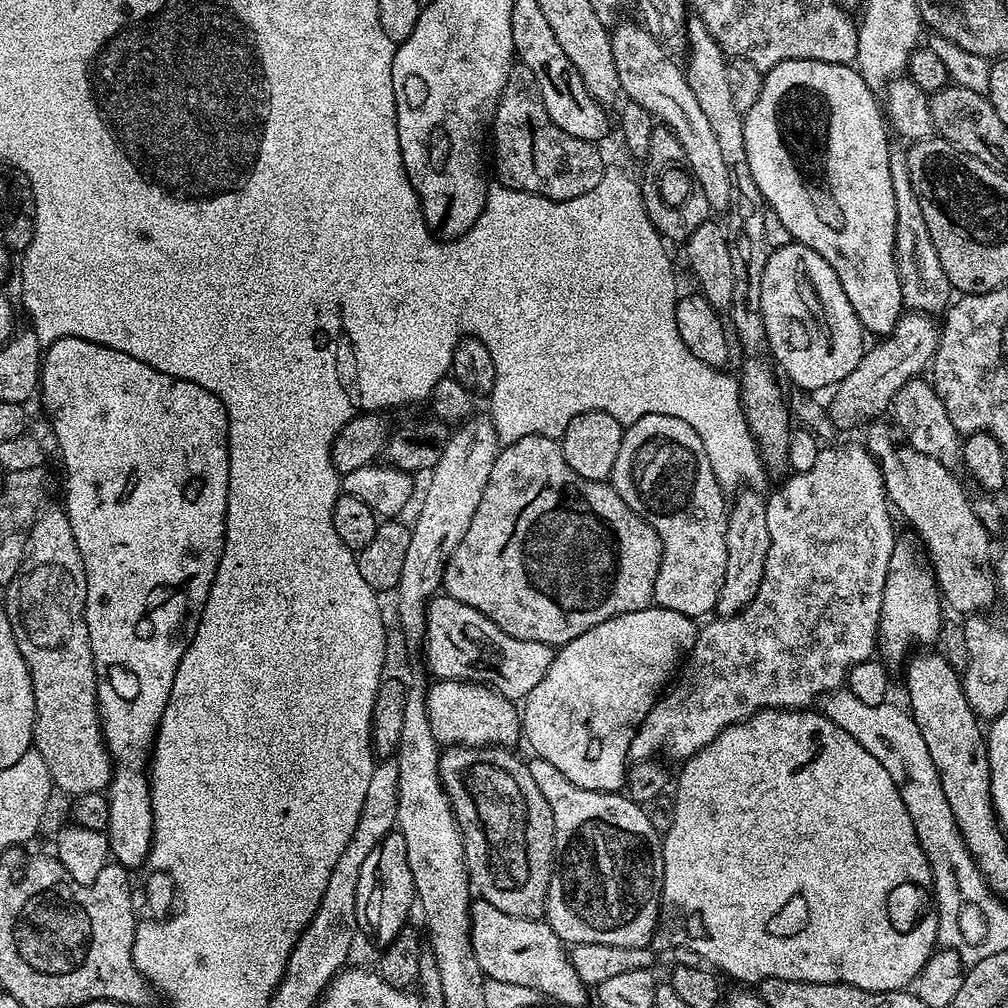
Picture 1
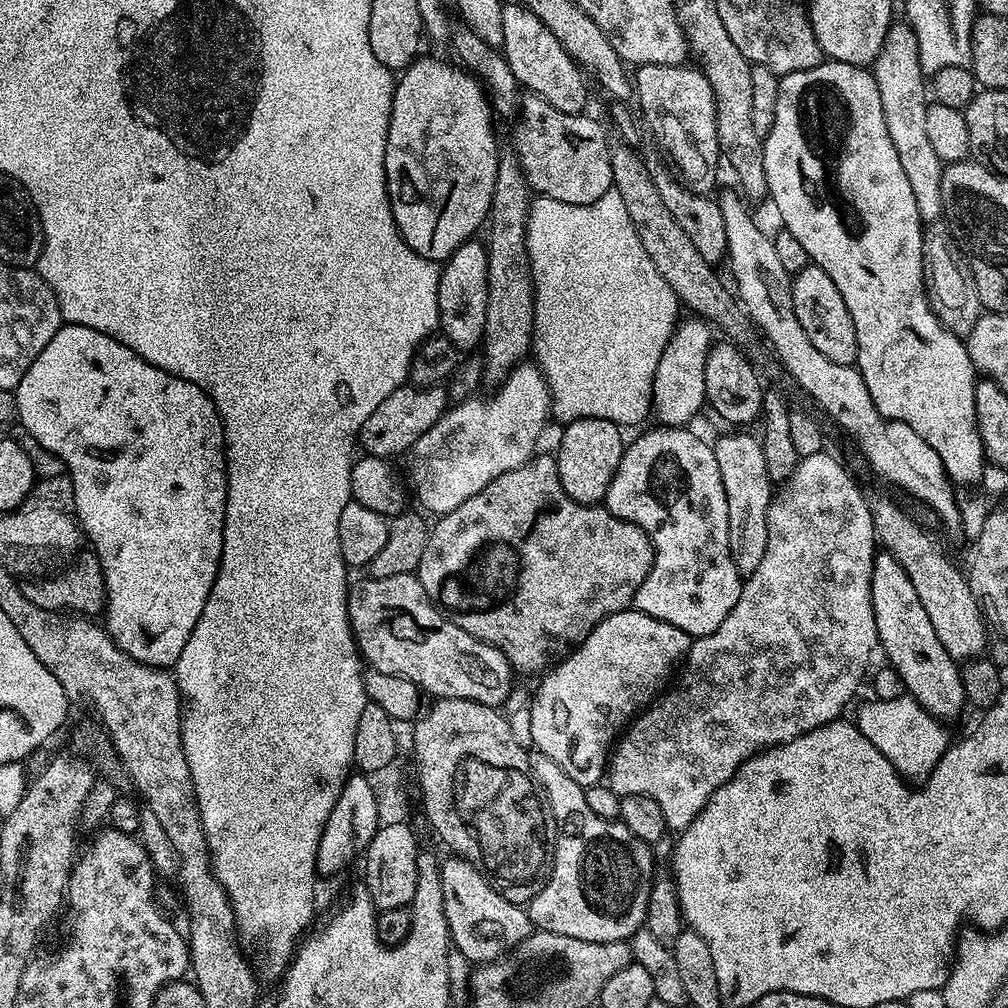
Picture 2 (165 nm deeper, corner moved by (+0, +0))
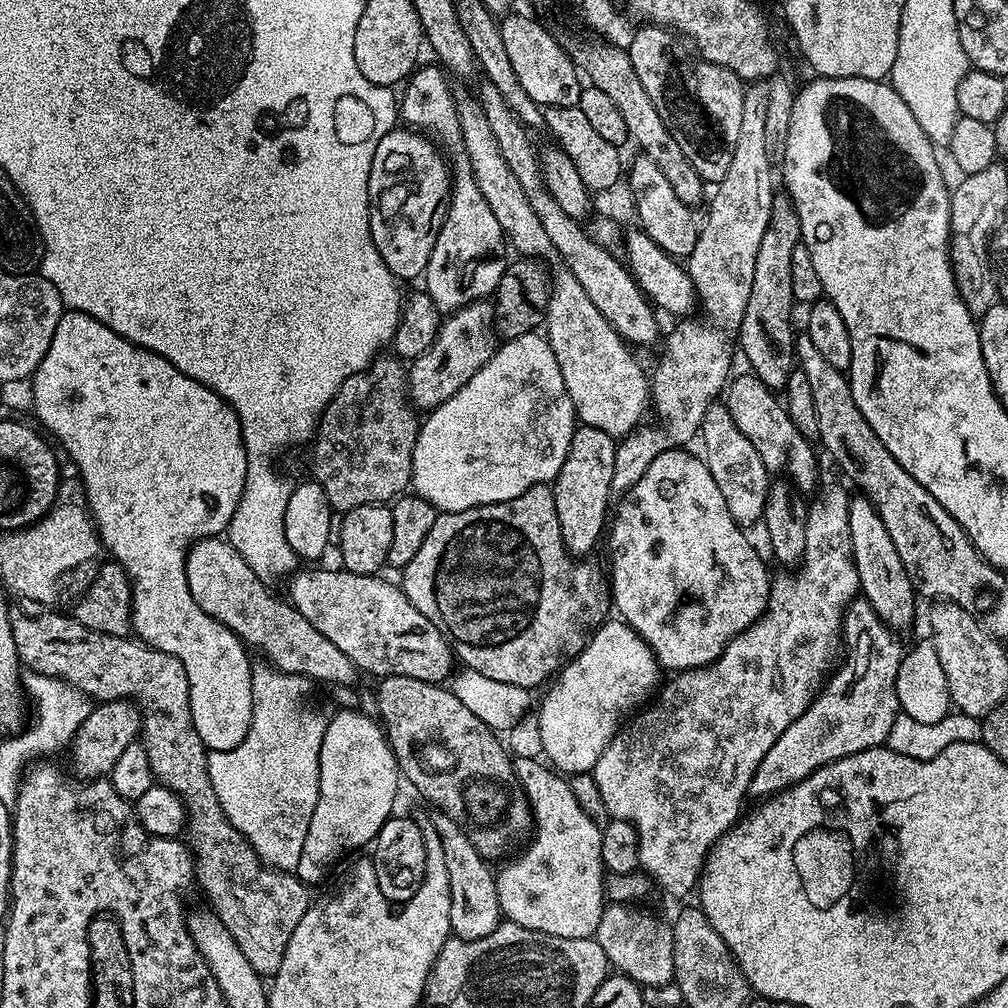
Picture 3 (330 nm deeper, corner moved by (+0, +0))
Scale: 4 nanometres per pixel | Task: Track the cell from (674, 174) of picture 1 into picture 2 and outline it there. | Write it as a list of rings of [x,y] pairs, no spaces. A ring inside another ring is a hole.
[[[641,64],[634,72],[634,96],[644,111],[643,123],[652,131],[655,147],[670,161],[681,184],[692,192],[711,193],[716,163],[722,153],[718,142],[716,99],[699,67],[678,64]]]

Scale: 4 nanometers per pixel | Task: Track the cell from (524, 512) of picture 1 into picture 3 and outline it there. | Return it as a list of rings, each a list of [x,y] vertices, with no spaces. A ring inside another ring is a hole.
[[[540,484],[509,501],[478,505],[460,513],[440,512],[430,534],[426,534],[426,542],[422,542],[418,554],[414,554],[414,558],[410,558],[408,565],[402,569],[402,587],[406,598],[410,598],[415,608],[422,610],[422,614],[426,614],[430,622],[434,622],[447,633],[454,645],[455,659],[459,663],[461,660],[465,669],[486,674],[486,678],[494,678],[494,682],[506,682],[510,686],[535,690],[543,680],[551,681],[564,665],[574,659],[588,645],[592,633],[609,619],[610,588],[606,583],[605,573],[603,576],[594,565],[587,564],[588,562],[587,559],[570,554],[564,547],[564,539],[560,537],[558,526],[558,510],[554,510],[552,489],[548,484]]]

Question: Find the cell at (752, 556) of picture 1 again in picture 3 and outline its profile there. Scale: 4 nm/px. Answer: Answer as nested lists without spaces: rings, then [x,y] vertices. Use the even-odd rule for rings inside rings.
[[[717,402],[706,410],[706,418],[702,418],[702,426],[698,433],[699,443],[704,443],[702,459],[708,465],[710,474],[714,474],[714,482],[718,482],[718,490],[722,490],[722,498],[726,498],[726,510],[730,510],[730,518],[741,526],[761,523],[770,473],[762,466],[762,458],[758,458],[758,450],[750,446],[750,438],[738,430],[734,418],[730,418],[727,403]]]

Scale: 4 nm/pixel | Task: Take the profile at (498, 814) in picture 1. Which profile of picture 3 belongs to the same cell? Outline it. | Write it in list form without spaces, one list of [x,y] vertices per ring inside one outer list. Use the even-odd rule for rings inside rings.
[[[386,676],[379,684],[376,708],[380,711],[379,719],[388,737],[388,745],[392,747],[396,765],[400,767],[401,777],[407,783],[409,780],[433,804],[433,809],[444,812],[461,824],[470,842],[474,842],[478,854],[482,854],[485,860],[503,861],[509,854],[515,853],[533,835],[534,821],[532,807],[524,796],[520,779],[516,777],[516,765],[505,741],[488,728],[478,714],[462,706],[451,687],[443,683],[431,684],[418,678]]]

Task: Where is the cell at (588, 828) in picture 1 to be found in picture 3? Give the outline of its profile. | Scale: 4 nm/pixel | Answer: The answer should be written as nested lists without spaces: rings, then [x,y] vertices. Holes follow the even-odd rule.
[[[520,754],[514,760],[516,777],[520,779],[524,796],[532,807],[534,835],[527,847],[512,858],[517,858],[517,860],[509,859],[503,865],[505,868],[501,872],[495,873],[498,902],[503,919],[510,924],[526,926],[526,930],[538,930],[542,934],[554,934],[558,938],[595,937],[598,922],[606,907],[606,869],[602,860],[603,831],[601,825],[599,823],[596,825],[584,813],[584,808],[580,805],[575,790],[564,781],[567,779],[563,775],[549,767],[543,759],[535,760],[532,756],[535,755]]]

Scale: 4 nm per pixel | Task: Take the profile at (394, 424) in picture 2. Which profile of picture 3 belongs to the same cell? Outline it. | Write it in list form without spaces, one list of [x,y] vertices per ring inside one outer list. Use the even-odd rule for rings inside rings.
[[[488,302],[468,304],[456,312],[447,313],[440,321],[440,329],[436,335],[436,341],[416,360],[407,365],[406,375],[408,378],[408,394],[417,409],[433,410],[440,404],[457,394],[462,386],[469,382],[470,378],[477,374],[495,354],[498,347],[498,333],[494,327],[493,305]]]

